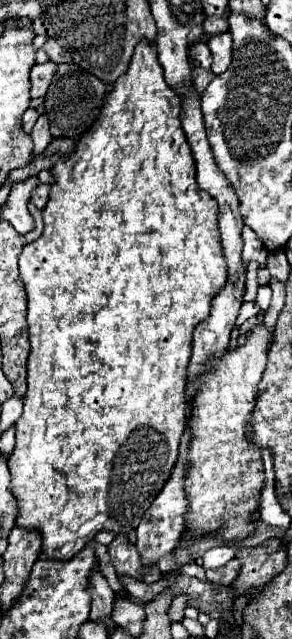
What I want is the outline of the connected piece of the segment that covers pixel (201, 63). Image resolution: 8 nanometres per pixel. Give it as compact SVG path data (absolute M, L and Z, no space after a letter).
M195 42L189 50L189 60L191 60L193 66L209 70L211 68L211 52L209 52L207 44L205 42Z

